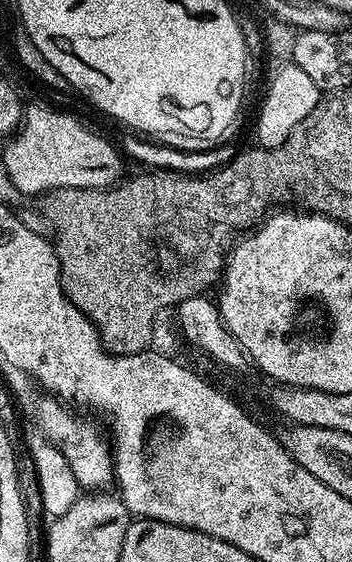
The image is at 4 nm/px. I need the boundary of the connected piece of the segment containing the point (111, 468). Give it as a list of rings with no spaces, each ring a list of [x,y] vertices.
[[[43,397],[35,403],[35,423],[39,426],[42,438],[54,443],[62,451],[65,461],[69,461],[69,469],[73,469],[73,477],[77,477],[80,488],[91,493],[99,493],[115,483],[115,460],[110,442],[91,423],[82,423],[71,416],[72,408],[64,405],[58,398]]]

